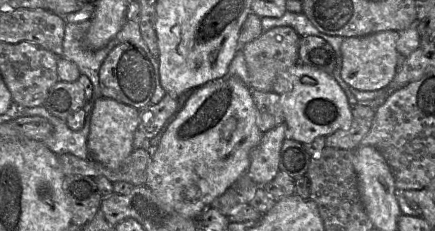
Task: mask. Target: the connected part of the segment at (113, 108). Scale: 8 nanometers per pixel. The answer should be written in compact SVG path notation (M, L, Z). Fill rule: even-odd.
M100 97L94 99L90 109L90 131L87 146L91 159L107 167L117 168L134 151L133 139L139 125L138 110L113 99Z

